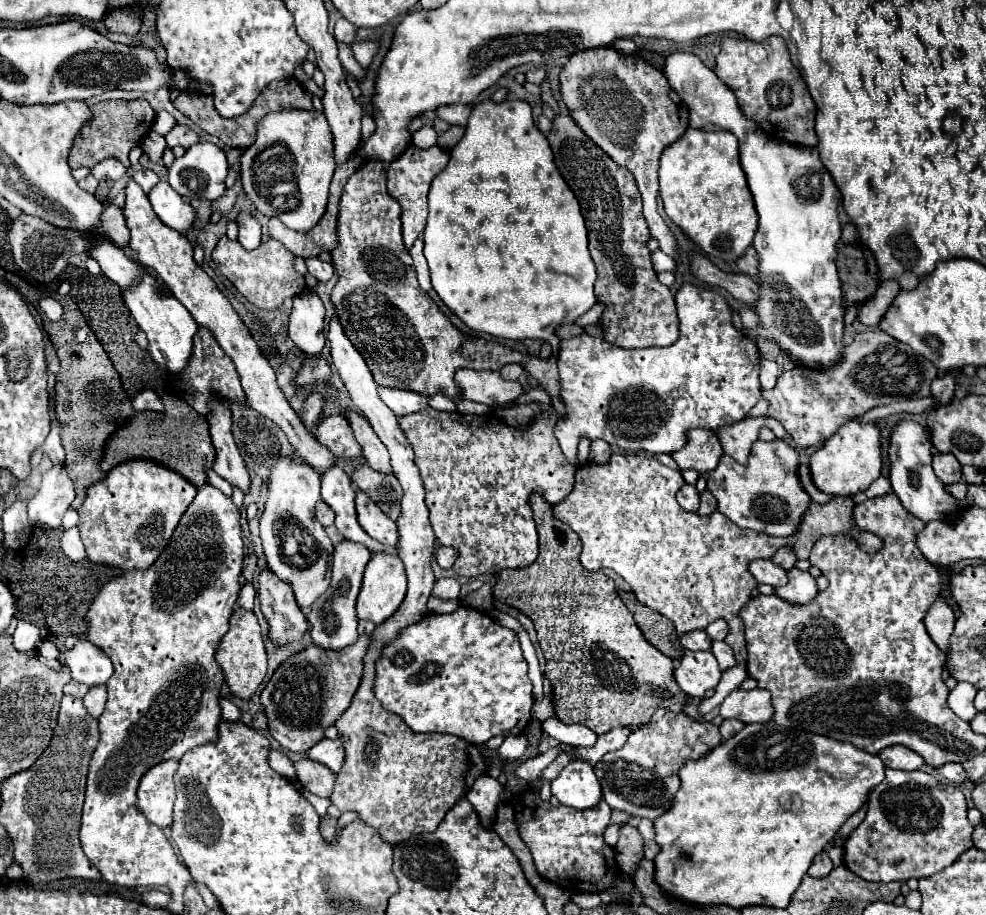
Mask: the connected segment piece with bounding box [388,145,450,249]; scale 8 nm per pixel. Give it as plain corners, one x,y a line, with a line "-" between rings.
410,145
396,161
390,163
388,167
388,193
400,203
402,207
402,237
406,249
412,247
414,239
422,233
426,225
426,215
428,215
428,189
432,179
448,165
448,151
440,147
430,147
430,149
420,149
416,145

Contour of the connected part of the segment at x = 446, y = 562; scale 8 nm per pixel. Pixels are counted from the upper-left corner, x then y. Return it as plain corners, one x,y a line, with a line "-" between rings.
438,547
438,549
436,549
436,561
438,561
438,565
440,565
442,569
450,569
450,567
454,565
456,557
458,557
458,553
456,553
456,549
452,549
452,547

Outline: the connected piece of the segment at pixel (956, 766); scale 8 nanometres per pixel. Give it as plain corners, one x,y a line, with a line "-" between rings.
948,763
948,765
942,765
940,769
936,769
936,773
944,779
948,779
950,783
964,783
968,781
968,775
964,771
964,767
960,763

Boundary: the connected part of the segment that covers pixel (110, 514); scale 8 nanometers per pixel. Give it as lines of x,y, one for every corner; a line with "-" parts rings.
128,461
128,465
120,465
112,469
102,481
96,481
88,487
86,499
80,513
80,535
86,547
86,555
92,563
112,565
120,569
148,569
152,561
162,553
168,545
180,517
196,497
196,489
188,485
188,481
180,481
176,473
168,473
168,469
160,469
160,465
148,465
148,461

